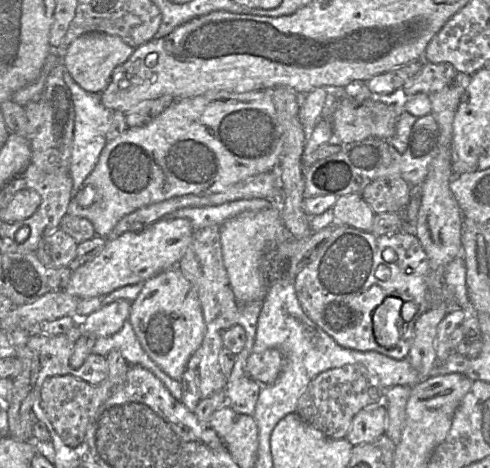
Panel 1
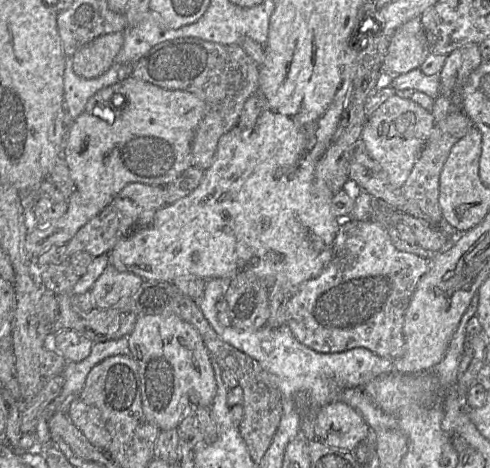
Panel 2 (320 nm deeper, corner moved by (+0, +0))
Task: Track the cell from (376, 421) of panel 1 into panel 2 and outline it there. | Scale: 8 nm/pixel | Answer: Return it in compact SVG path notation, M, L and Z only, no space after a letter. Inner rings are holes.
M340 400L324 405L317 416L316 439L335 449L353 451L371 432L362 415Z

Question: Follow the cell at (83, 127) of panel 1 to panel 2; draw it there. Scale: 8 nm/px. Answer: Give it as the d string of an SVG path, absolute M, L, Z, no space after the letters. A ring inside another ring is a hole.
M72 56L65 59L64 102L69 123L85 111L86 103L100 89L118 82L119 66L114 62L102 75L86 79L75 74Z

